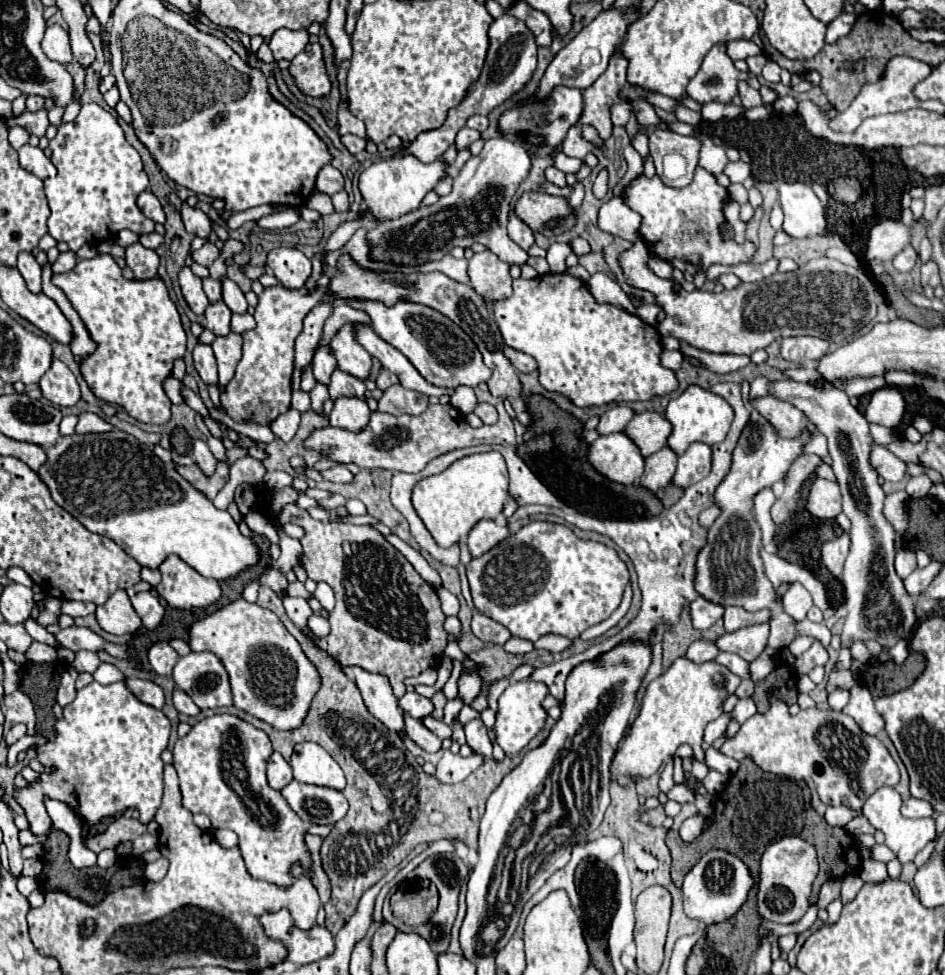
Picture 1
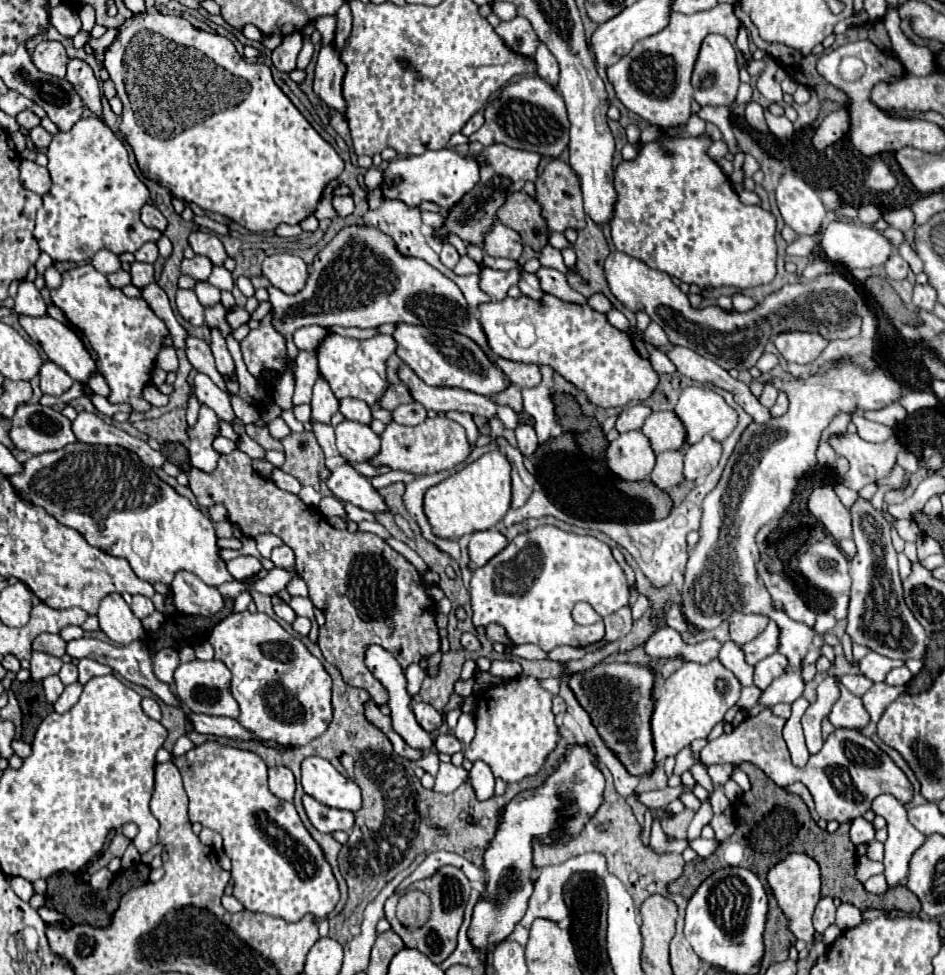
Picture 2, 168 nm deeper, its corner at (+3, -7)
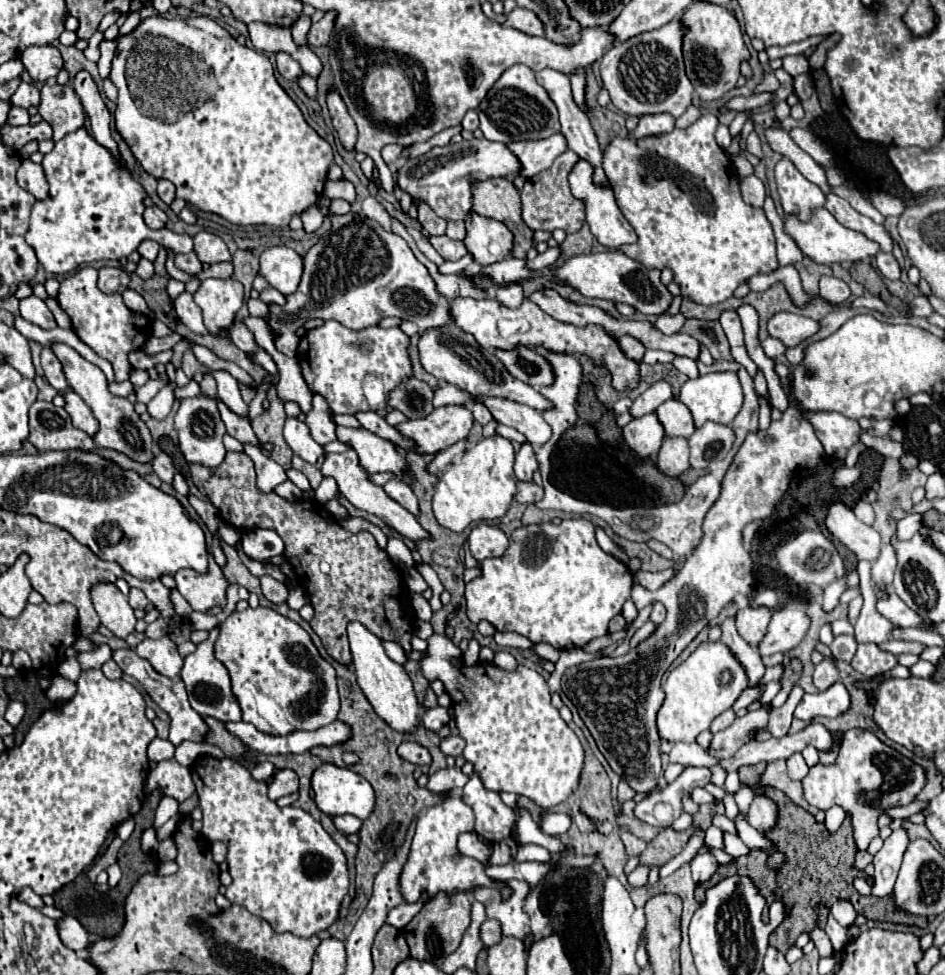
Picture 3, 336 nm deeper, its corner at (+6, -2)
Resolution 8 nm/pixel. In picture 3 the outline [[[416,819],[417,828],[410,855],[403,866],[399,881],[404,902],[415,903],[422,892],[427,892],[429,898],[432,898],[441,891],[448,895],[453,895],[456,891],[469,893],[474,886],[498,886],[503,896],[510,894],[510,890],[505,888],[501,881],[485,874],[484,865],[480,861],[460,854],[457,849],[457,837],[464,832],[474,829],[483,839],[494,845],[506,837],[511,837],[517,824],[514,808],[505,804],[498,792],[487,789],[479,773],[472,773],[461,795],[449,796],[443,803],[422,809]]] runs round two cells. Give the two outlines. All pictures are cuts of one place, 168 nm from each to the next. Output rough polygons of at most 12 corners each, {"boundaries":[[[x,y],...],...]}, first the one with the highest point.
{"boundaries":[[[472,773],[461,798],[474,831],[491,844],[513,835],[517,818]],[[461,795],[416,818],[399,885],[404,902],[498,886],[457,849],[474,829]]]}

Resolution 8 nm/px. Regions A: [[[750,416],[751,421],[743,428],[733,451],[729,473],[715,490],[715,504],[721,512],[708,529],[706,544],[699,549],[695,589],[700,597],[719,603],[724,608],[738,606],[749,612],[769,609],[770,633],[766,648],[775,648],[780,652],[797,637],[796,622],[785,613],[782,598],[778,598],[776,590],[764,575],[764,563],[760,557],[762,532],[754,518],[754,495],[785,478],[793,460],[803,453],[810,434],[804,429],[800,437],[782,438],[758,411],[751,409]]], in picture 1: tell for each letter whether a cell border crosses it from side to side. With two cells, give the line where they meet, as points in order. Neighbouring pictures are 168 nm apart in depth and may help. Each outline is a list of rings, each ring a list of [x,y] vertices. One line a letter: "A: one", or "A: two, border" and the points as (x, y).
A: one

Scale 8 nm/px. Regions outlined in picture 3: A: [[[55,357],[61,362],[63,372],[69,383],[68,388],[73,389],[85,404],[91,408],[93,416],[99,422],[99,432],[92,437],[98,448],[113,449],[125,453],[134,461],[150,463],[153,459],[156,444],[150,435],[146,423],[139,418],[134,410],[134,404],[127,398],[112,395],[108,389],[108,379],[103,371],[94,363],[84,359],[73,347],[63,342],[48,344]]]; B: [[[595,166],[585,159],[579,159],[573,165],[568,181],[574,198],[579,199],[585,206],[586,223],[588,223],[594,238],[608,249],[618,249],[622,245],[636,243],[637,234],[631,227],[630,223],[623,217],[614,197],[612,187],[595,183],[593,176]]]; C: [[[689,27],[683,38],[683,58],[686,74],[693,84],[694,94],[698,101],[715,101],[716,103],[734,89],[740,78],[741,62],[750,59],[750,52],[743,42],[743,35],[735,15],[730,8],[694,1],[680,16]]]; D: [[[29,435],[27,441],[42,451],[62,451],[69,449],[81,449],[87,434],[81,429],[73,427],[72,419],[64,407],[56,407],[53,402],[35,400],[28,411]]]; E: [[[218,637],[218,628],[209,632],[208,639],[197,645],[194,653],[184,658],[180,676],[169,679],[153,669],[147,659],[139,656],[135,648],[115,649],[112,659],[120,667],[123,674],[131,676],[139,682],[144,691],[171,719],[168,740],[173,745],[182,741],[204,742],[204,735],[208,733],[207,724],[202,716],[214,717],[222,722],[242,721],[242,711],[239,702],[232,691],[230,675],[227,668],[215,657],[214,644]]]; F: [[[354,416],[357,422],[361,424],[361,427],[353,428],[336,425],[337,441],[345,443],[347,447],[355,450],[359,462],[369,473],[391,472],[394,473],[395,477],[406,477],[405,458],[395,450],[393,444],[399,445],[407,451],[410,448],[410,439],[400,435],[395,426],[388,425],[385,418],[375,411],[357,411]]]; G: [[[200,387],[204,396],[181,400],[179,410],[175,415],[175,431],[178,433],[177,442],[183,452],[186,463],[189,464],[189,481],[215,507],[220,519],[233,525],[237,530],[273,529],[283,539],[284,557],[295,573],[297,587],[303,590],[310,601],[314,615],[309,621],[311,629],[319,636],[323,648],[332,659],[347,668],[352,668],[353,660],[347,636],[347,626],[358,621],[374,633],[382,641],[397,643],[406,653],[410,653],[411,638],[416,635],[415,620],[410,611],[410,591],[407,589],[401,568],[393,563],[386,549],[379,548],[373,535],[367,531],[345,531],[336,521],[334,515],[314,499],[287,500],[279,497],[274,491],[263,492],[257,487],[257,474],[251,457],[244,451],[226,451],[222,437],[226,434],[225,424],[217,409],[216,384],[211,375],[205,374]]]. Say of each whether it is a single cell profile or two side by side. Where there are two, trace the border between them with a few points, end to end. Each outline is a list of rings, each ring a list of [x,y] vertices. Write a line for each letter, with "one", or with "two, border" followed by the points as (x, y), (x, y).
A: one
B: one
C: one
D: one
E: two, border (180, 677), (185, 688), (188, 703), (201, 716)
F: two, border (361, 426), (386, 438), (392, 444)
G: two, border (227, 451), (222, 461), (216, 466), (207, 467), (197, 463), (189, 465)

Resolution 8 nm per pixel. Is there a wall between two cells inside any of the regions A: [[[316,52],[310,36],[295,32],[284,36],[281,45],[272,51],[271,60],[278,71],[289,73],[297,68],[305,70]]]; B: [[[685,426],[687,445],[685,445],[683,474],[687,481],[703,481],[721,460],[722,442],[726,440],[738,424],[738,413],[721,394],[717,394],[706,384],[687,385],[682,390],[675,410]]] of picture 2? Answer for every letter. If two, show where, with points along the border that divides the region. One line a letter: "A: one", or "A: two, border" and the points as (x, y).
A: two, border (301, 33), (302, 43), (296, 56), (297, 67)
B: two, border (720, 443), (708, 434), (705, 434), (694, 443), (687, 445)

